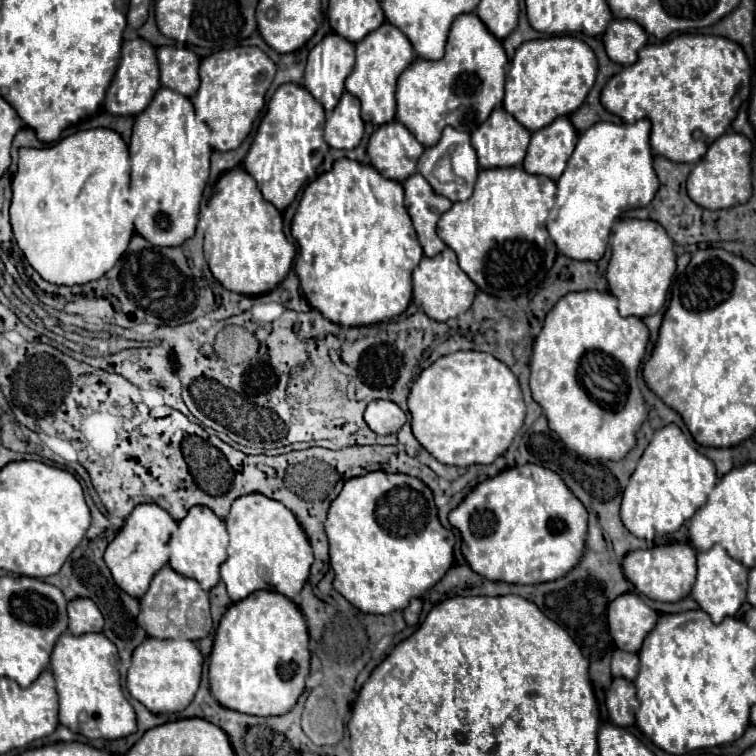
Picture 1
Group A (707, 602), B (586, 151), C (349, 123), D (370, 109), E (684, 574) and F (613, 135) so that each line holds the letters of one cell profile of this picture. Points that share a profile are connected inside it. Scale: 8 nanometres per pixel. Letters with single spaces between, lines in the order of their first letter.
A
B F
C
D
E

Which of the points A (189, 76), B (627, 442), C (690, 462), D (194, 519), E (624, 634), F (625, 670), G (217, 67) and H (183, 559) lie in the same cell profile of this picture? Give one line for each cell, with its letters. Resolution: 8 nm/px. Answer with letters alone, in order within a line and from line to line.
A
B
C
D H
E
F
G

